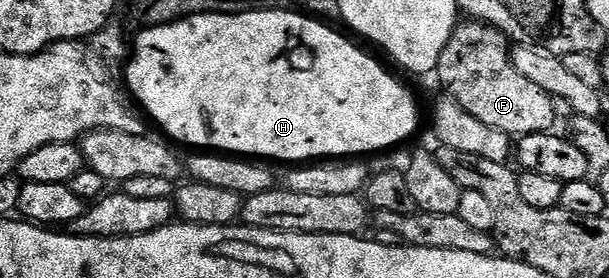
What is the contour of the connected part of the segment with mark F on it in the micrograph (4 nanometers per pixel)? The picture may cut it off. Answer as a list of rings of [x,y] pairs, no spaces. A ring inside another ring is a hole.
[[[462,20],[454,27],[448,44],[444,44],[444,52],[440,52],[440,60],[436,71],[436,78],[442,81],[442,86],[447,95],[464,108],[476,120],[488,124],[488,128],[500,128],[500,132],[511,136],[523,136],[526,134],[544,133],[553,131],[555,99],[551,98],[540,84],[532,84],[525,76],[520,76],[510,59],[511,43],[505,34],[486,22],[477,20]]]

